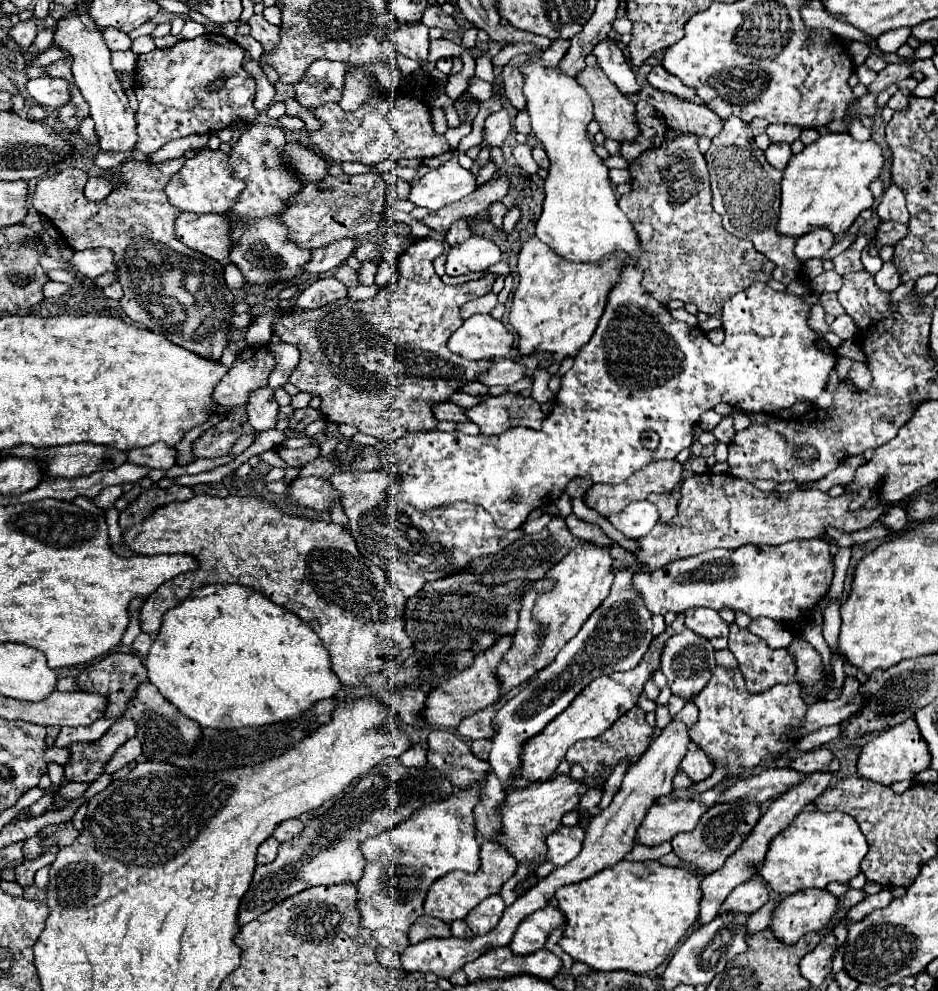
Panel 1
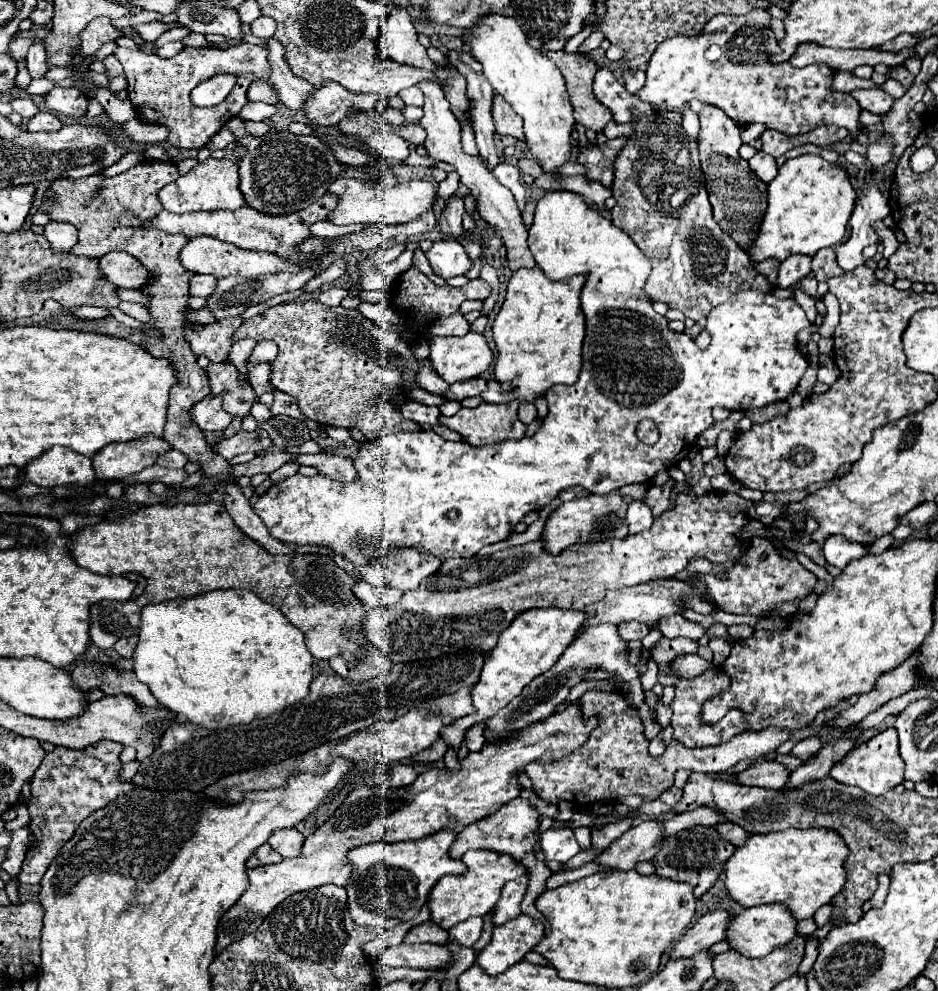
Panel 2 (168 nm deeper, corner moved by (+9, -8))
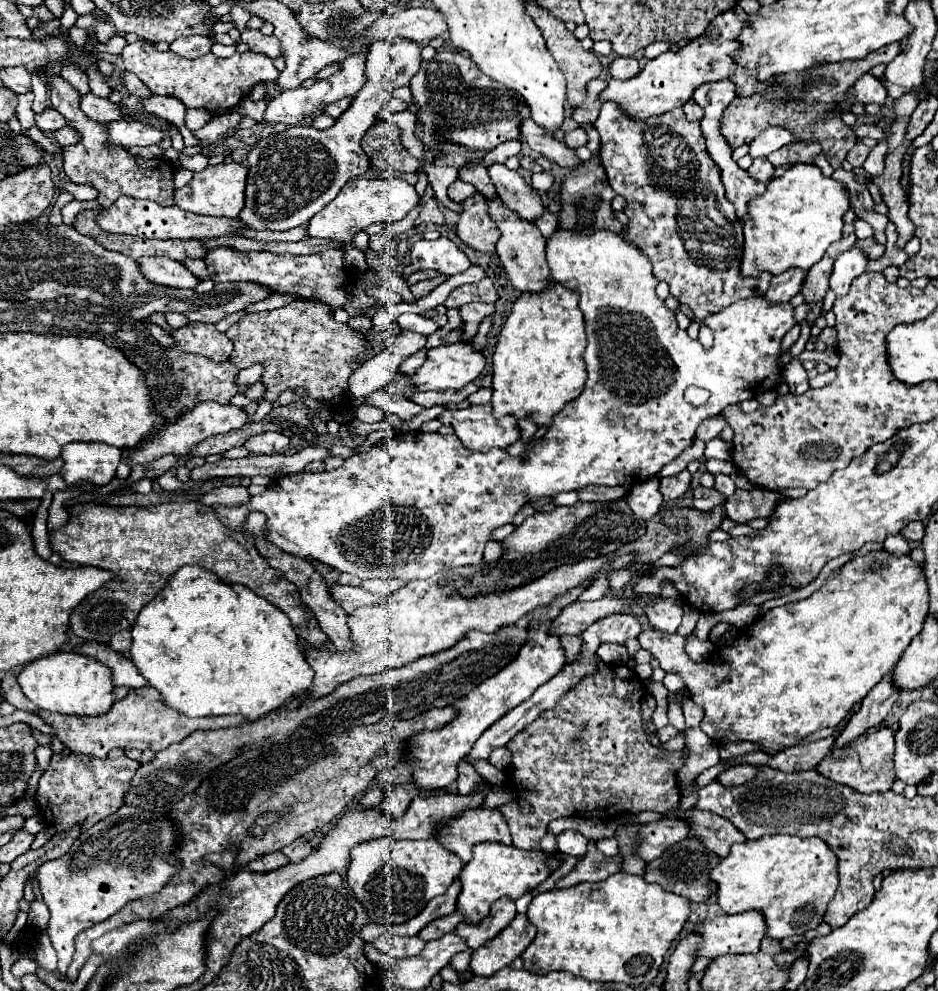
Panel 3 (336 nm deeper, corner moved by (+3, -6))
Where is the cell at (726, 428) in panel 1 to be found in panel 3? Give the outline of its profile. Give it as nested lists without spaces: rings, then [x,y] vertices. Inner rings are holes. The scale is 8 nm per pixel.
[[[722,416],[706,418],[706,420],[702,420],[702,422],[700,422],[700,426],[696,428],[696,438],[698,438],[698,440],[708,442],[708,440],[716,438],[716,436],[722,432],[722,428],[724,428],[724,426],[726,426],[726,424],[724,424],[724,418],[722,418]]]

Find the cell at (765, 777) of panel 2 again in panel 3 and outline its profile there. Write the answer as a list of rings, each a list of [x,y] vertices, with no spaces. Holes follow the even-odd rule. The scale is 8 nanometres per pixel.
[[[730,766],[728,770],[720,772],[716,776],[716,782],[720,782],[722,786],[738,786],[744,784],[748,780],[752,780],[756,774],[756,766]]]

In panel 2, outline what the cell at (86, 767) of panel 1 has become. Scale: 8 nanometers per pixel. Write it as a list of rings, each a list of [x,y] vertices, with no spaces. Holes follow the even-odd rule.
[[[100,740],[90,748],[74,750],[56,746],[46,754],[34,780],[30,782],[32,798],[26,802],[30,812],[30,830],[34,834],[34,844],[22,862],[22,872],[18,874],[20,884],[40,884],[50,862],[56,858],[60,848],[72,838],[78,824],[94,810],[104,808],[110,800],[130,790],[130,784],[118,778],[122,762],[118,760],[122,744],[112,740]]]

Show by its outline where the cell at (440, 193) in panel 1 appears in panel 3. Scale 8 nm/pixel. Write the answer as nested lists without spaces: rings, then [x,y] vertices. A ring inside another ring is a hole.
[[[396,178],[396,180],[352,180],[346,182],[344,190],[320,212],[308,222],[308,236],[312,238],[328,238],[336,242],[348,242],[354,238],[356,232],[366,230],[374,222],[396,222],[402,220],[416,204],[418,204],[418,194],[414,186],[408,182]]]

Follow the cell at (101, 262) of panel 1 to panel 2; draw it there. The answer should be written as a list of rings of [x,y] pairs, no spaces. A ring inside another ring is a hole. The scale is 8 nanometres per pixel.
[[[110,252],[104,254],[98,260],[98,268],[106,282],[114,286],[126,286],[126,288],[142,288],[148,280],[146,268],[138,264],[130,254],[126,252]]]

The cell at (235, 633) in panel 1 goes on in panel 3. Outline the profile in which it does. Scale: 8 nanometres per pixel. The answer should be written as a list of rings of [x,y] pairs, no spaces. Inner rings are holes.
[[[184,566],[174,572],[156,598],[140,610],[130,634],[132,662],[140,674],[150,686],[164,694],[168,706],[172,704],[172,708],[192,718],[242,714],[256,720],[282,708],[312,684],[312,668],[298,646],[298,636],[286,614],[246,586],[222,582],[202,566]]]

